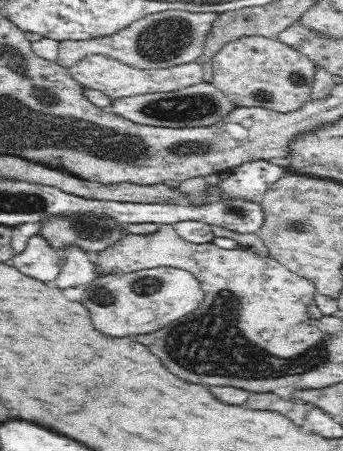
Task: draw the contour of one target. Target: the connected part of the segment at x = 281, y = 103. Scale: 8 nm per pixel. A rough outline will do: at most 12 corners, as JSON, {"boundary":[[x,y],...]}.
{"boundary":[[245,36],[209,60],[235,107],[288,114],[312,101],[315,64]]}

